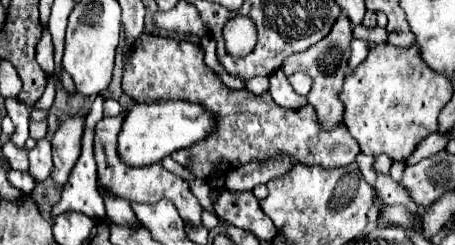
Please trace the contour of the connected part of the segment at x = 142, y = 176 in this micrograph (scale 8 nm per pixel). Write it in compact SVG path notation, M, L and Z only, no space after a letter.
M123 114L117 116L117 118L101 118L95 126L95 140L93 140L93 156L95 156L95 162L97 162L97 186L101 192L107 192L111 196L117 196L117 198L125 198L129 202L139 202L139 204L155 204L163 198L171 200L179 212L179 216L183 218L183 222L191 224L193 228L201 226L201 212L203 208L199 206L197 198L193 196L189 184L171 174L169 170L163 168L163 164L151 164L147 168L127 168L119 158L117 158L117 134L119 134L119 128L121 128L121 120L123 120Z

